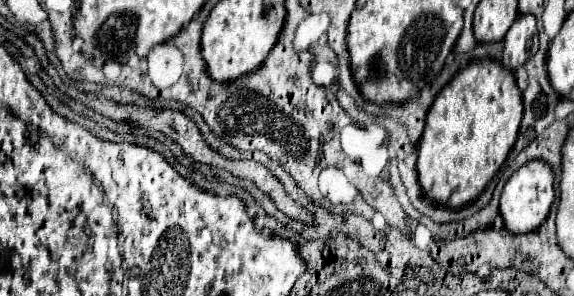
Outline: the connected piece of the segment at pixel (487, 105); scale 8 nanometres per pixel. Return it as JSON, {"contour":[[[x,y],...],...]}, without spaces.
{"contour":[[[491,58],[471,62],[469,66],[459,70],[431,104],[425,132],[419,140],[417,176],[423,192],[437,204],[443,204],[449,208],[461,208],[473,202],[505,162],[509,150],[517,140],[521,118],[523,118],[523,98],[515,84],[513,72],[503,70]]]}

